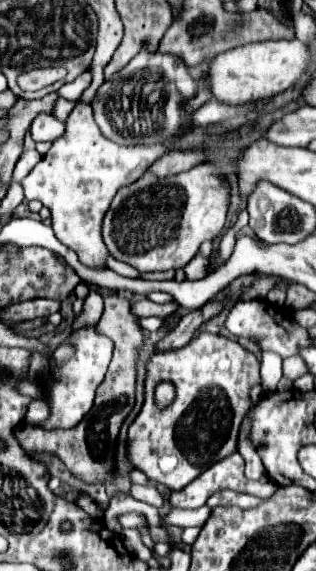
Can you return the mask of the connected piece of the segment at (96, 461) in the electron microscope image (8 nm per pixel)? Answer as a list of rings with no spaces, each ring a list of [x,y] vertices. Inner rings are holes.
[[[120,295],[104,297],[104,311],[95,328],[102,335],[112,337],[114,356],[104,381],[96,389],[96,401],[92,411],[82,419],[80,425],[68,431],[40,431],[38,427],[32,427],[26,423],[16,427],[16,439],[26,456],[31,453],[31,450],[52,451],[70,469],[74,477],[90,485],[104,483],[114,477],[118,433],[124,419],[128,417],[128,413],[136,403],[136,363],[140,357],[140,349],[144,347],[144,341],[146,341],[136,317],[130,313],[130,301]],[[108,317],[110,317],[110,323],[108,323]]]

